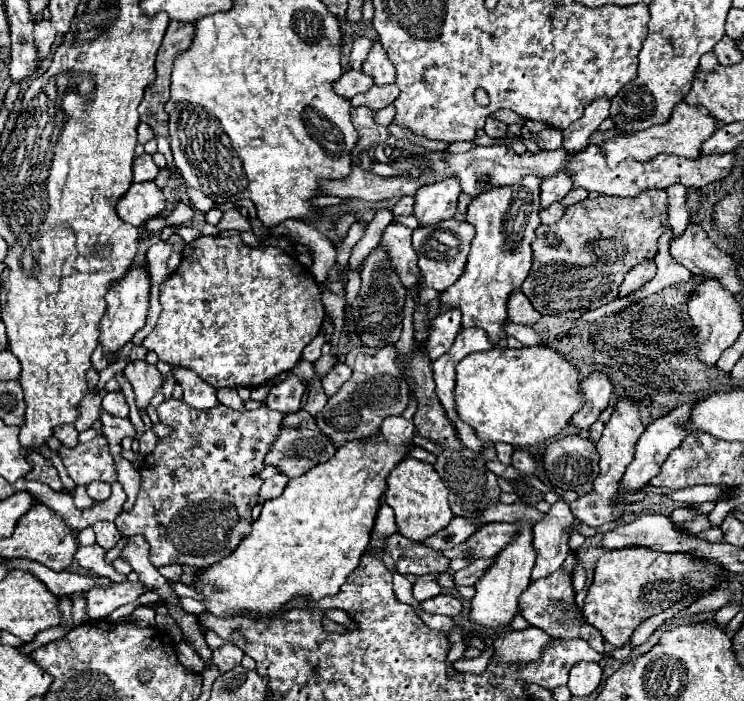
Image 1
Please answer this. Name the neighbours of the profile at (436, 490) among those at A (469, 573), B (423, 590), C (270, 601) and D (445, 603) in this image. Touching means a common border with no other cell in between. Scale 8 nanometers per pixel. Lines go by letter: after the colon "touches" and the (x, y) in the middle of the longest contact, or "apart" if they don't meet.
A: apart
B: apart
C: touches (391, 471)
D: apart

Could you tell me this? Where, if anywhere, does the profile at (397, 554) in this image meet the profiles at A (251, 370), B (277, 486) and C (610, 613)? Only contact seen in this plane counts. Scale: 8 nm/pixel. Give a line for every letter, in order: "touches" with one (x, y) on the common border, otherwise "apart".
A: apart
B: apart
C: apart

